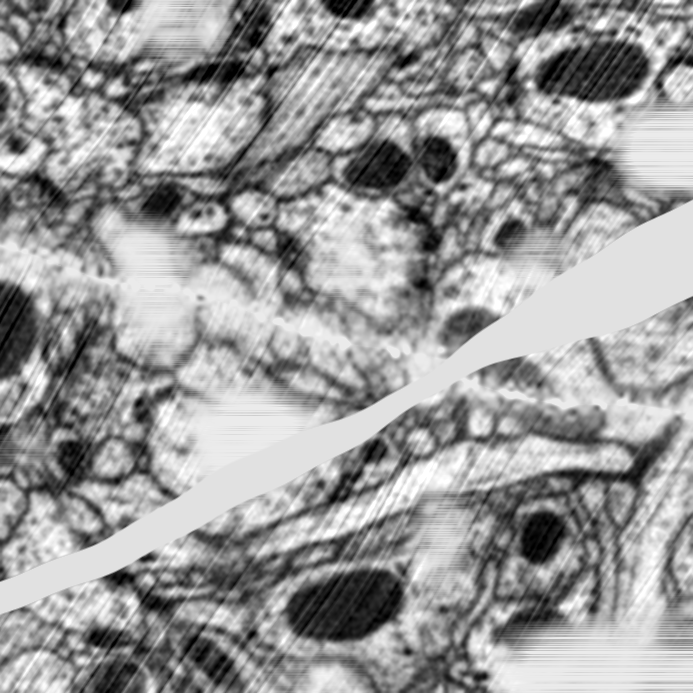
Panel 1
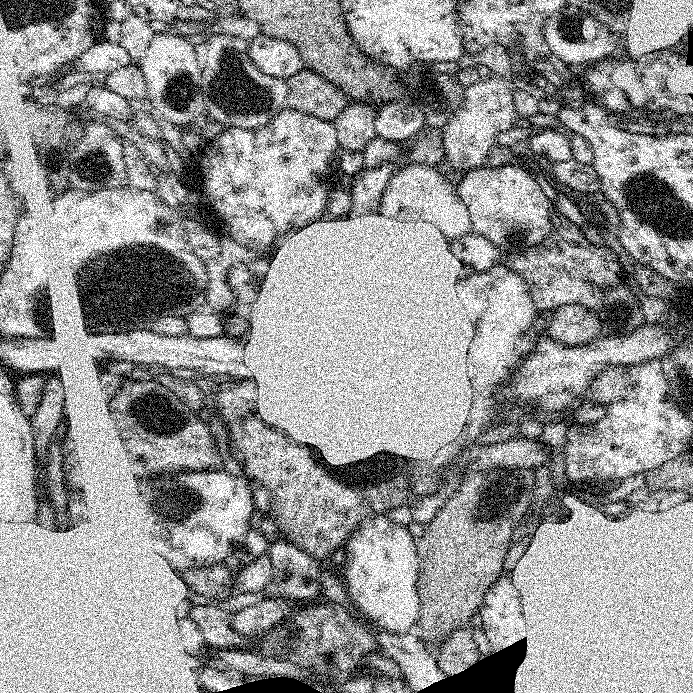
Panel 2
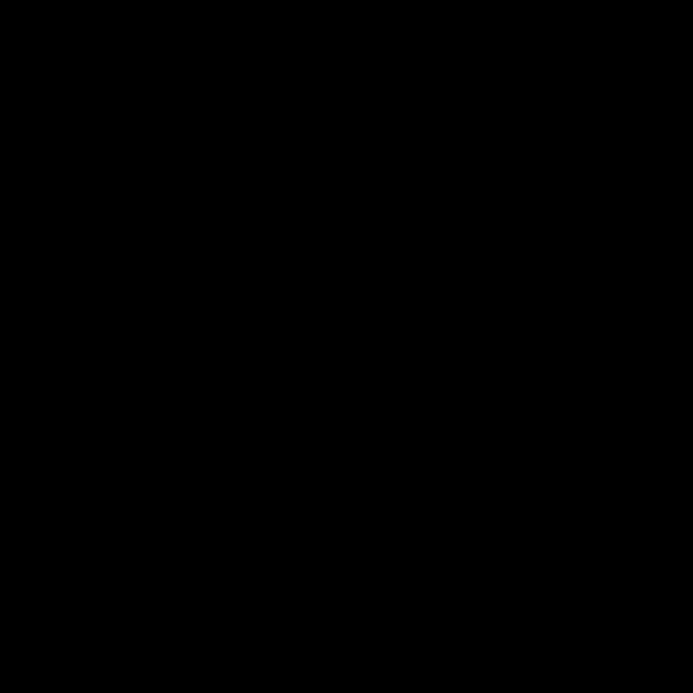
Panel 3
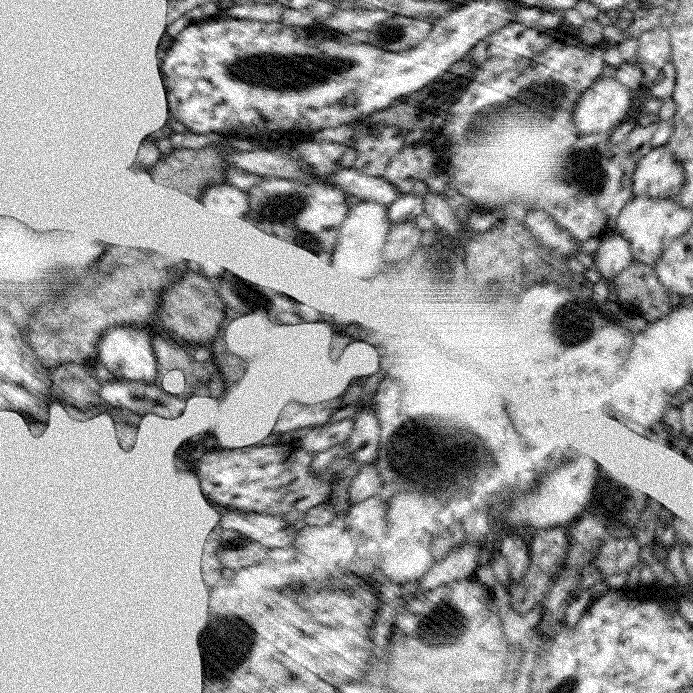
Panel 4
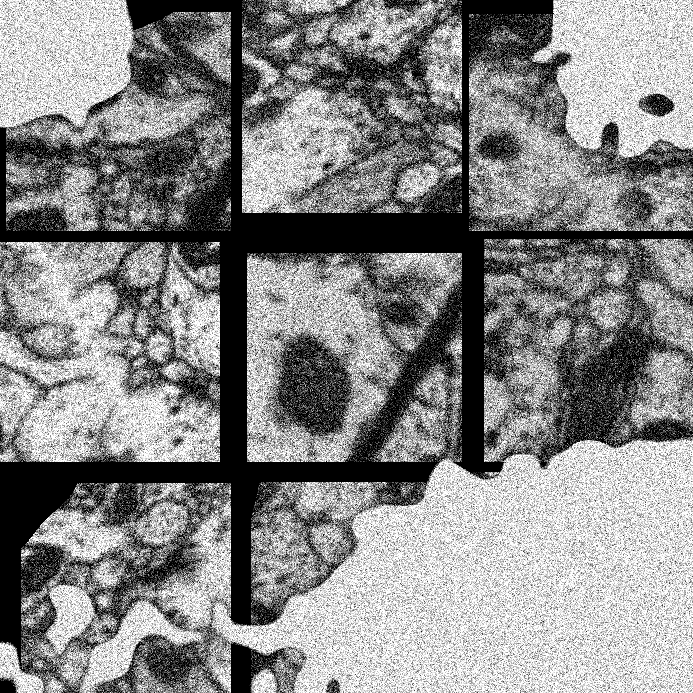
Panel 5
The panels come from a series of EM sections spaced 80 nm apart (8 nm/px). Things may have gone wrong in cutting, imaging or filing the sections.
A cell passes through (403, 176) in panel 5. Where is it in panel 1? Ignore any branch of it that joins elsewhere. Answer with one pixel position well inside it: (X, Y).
(345, 133)

